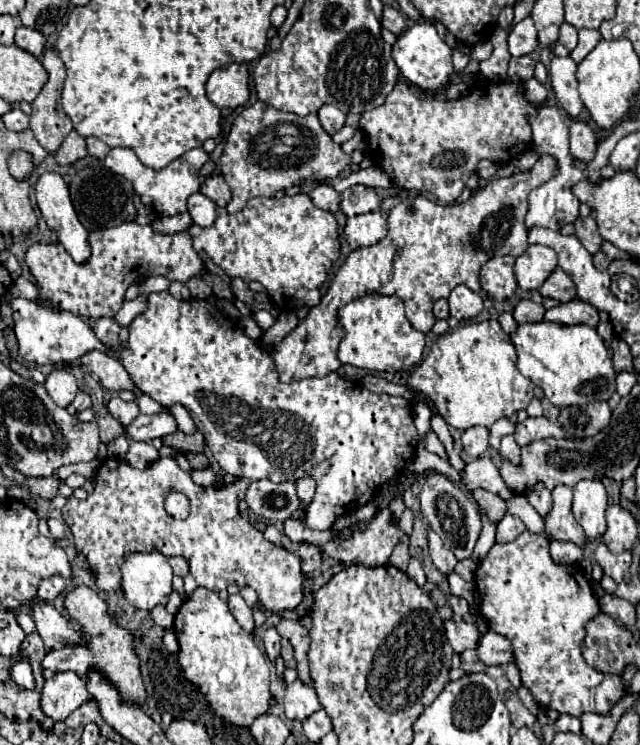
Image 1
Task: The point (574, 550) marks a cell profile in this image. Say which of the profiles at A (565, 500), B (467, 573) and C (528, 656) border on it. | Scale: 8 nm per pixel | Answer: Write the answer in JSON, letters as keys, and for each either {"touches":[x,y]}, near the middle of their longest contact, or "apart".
{"A":{"touches":[568,541]},"B":"apart","C":{"touches":[558,562]}}

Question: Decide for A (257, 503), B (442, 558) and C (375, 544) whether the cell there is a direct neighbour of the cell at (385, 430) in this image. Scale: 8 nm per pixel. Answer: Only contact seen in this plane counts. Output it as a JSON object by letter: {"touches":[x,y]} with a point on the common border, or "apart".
{"A":{"touches":[273,481]},"B":"apart","C":{"touches":[314,529]}}

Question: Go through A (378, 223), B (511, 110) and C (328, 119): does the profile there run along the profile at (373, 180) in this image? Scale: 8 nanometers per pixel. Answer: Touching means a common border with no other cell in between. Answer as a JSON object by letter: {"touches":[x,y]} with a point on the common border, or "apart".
{"A":"apart","B":{"touches":[385,173]},"C":"apart"}

